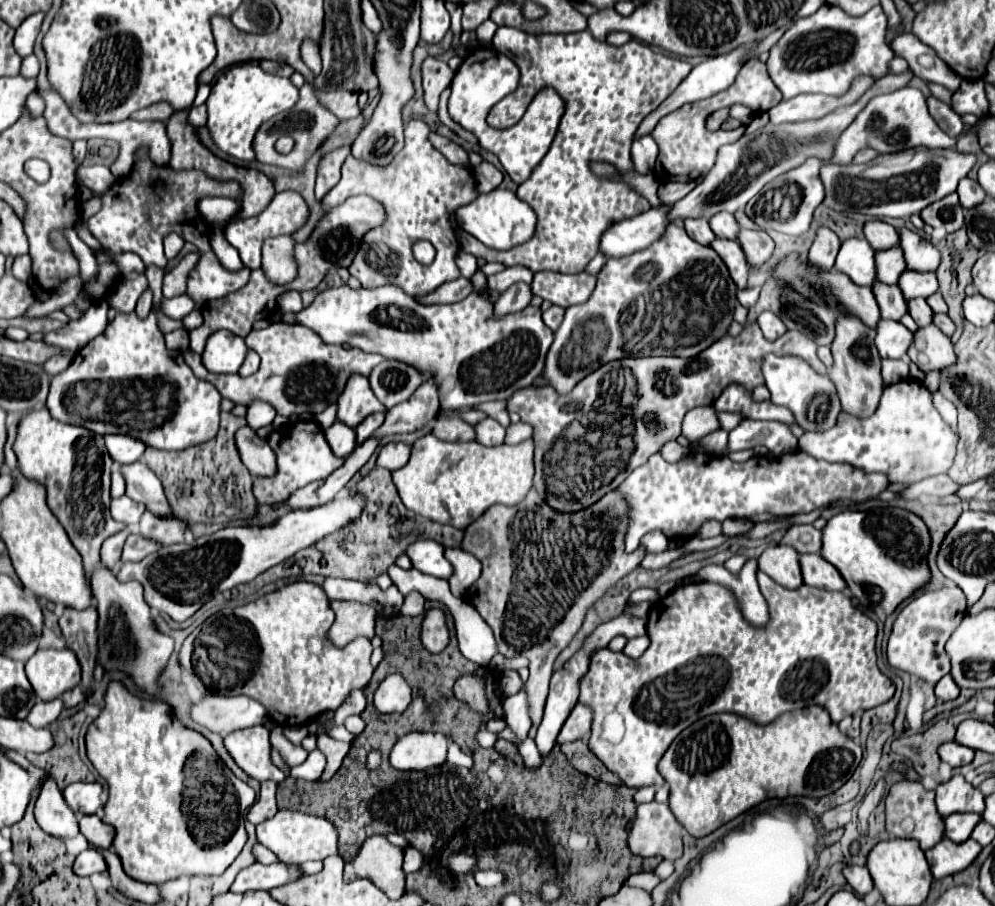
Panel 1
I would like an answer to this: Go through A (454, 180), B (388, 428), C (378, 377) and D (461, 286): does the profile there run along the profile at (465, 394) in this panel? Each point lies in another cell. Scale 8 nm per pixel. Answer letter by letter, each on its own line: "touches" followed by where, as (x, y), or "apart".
A: touches (393, 284)
B: touches (436, 389)
C: touches (407, 364)
D: touches (443, 303)

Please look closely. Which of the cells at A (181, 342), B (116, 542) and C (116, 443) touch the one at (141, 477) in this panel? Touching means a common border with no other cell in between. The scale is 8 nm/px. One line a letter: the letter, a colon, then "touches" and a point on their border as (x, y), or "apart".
A: apart
B: apart
C: touches (131, 462)

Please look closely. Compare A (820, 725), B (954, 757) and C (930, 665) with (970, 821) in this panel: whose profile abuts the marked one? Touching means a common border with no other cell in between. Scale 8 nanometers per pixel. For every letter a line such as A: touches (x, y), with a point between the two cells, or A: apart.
A: apart
B: apart
C: apart

